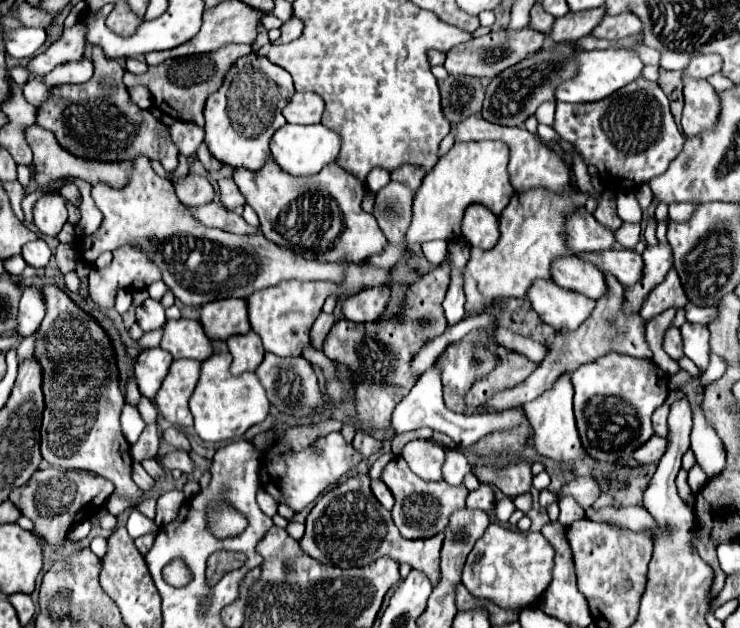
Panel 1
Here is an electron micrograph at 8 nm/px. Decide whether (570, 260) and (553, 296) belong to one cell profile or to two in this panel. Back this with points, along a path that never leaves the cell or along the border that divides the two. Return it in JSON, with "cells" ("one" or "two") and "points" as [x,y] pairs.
{"cells":"two","points":[[551,280],[553,280],[557,285],[560,285],[560,288],[570,289],[572,292],[582,293],[584,296],[590,297],[592,300],[595,300]]}

